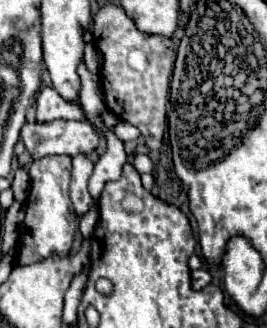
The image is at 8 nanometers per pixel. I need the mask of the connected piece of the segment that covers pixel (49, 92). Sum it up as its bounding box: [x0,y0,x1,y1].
[35,88,87,124]

